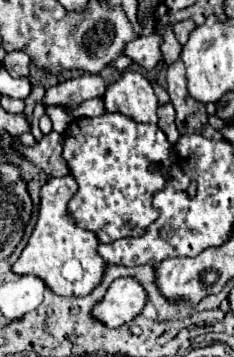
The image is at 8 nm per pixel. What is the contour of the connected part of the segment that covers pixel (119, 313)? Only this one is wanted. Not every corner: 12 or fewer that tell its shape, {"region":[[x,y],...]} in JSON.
{"region":[[118,278],[96,306],[110,328],[132,322],[148,302],[136,278]]}

